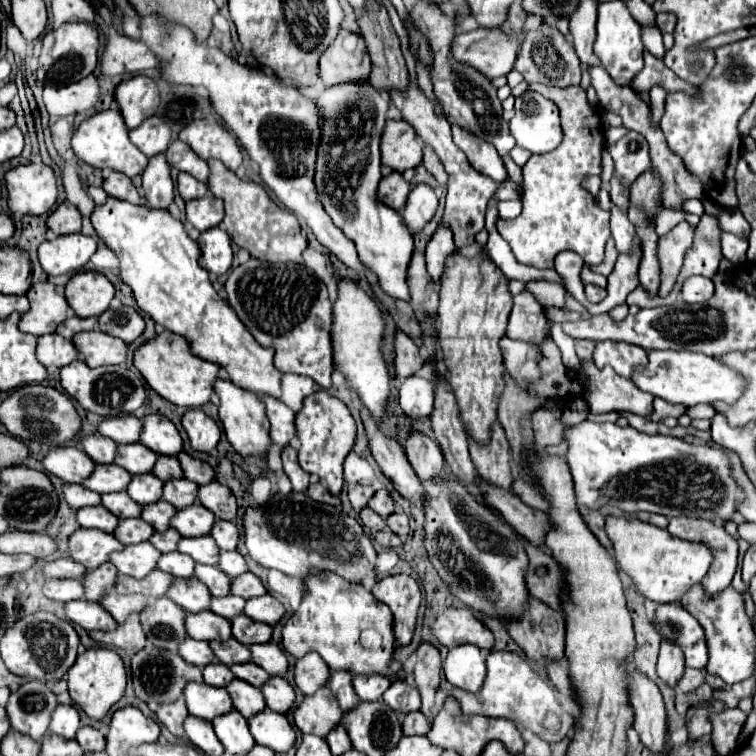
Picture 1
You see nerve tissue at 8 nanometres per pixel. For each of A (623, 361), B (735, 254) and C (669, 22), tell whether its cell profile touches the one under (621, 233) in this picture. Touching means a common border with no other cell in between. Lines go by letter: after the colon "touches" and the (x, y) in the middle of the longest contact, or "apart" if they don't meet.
A: apart
B: apart
C: apart

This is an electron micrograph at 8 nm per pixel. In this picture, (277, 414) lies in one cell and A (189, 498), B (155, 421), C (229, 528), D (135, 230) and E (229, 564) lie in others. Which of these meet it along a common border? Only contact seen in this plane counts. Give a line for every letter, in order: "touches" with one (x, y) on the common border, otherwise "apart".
A: apart
B: apart
C: apart
D: touches (270, 396)
E: apart

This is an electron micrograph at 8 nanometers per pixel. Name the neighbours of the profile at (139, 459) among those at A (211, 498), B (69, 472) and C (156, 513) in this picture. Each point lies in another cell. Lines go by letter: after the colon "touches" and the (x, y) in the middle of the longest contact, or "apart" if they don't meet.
A: apart
B: apart
C: apart

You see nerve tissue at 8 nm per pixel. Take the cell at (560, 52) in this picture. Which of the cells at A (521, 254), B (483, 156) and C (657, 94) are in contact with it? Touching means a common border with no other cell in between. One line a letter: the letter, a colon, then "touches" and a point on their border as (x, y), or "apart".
A: touches (554, 86)
B: apart
C: apart

